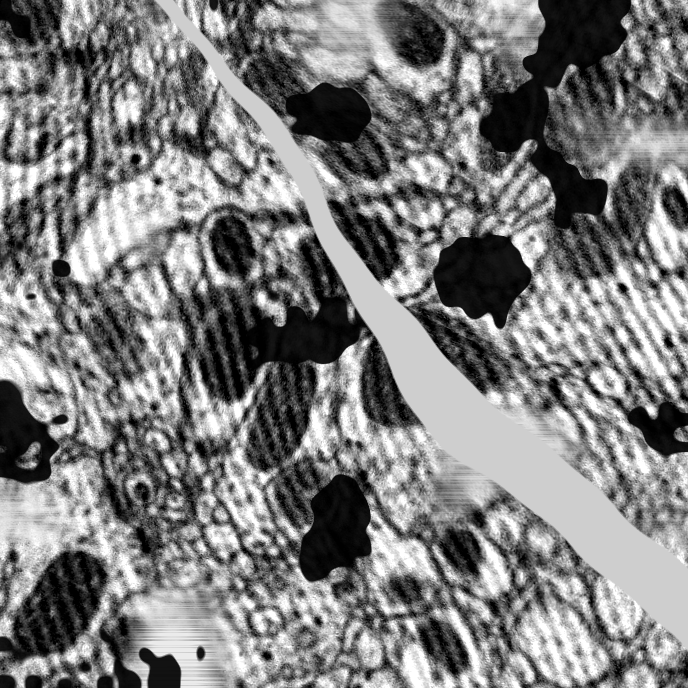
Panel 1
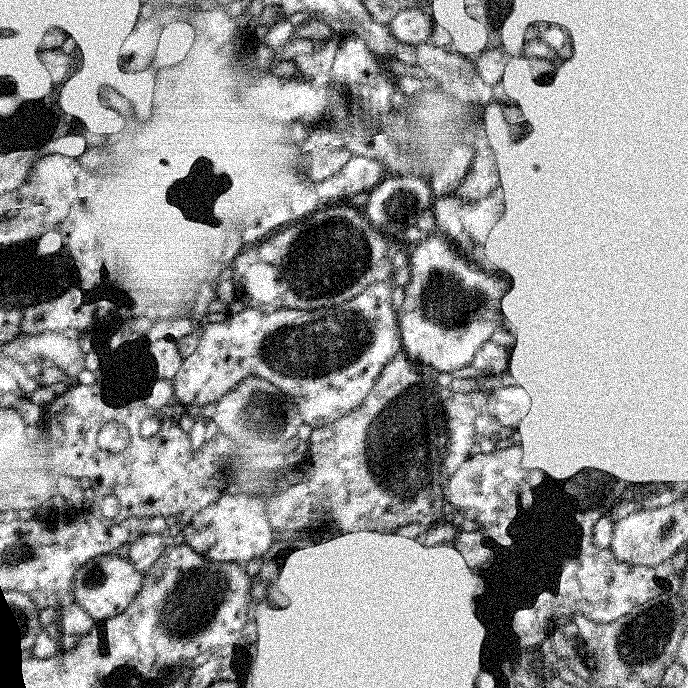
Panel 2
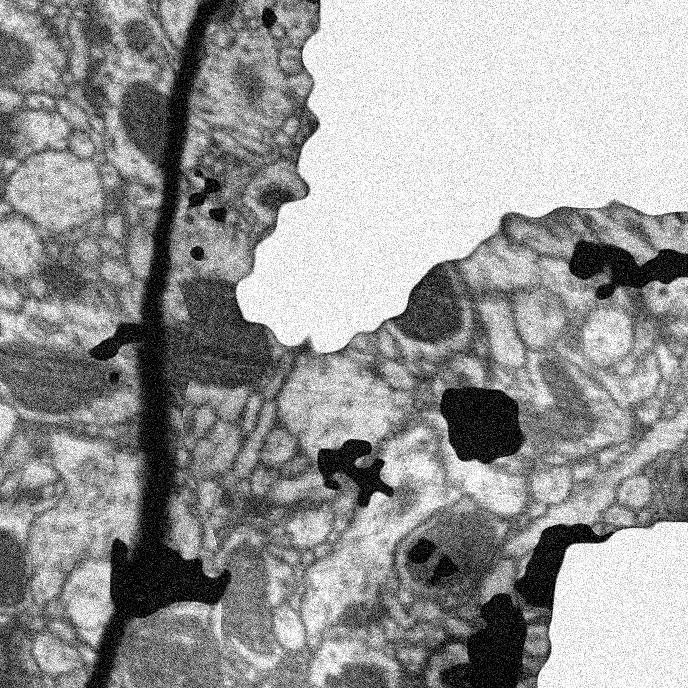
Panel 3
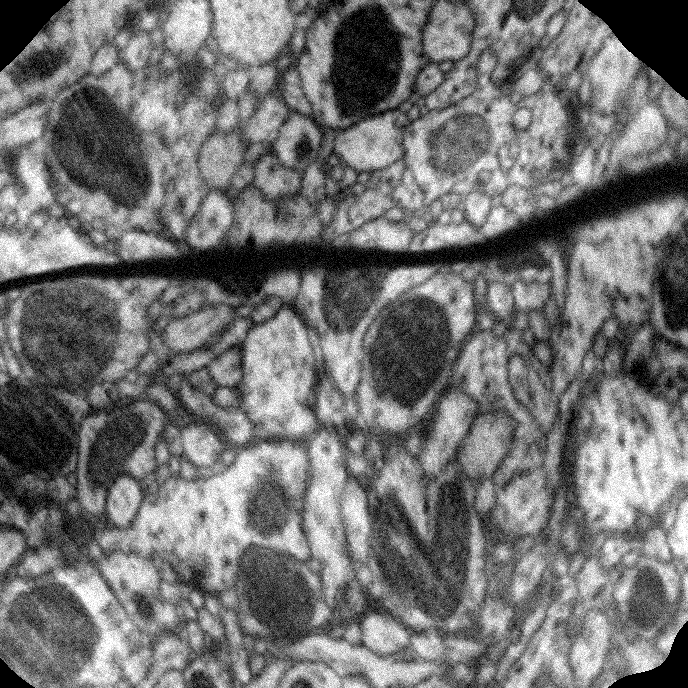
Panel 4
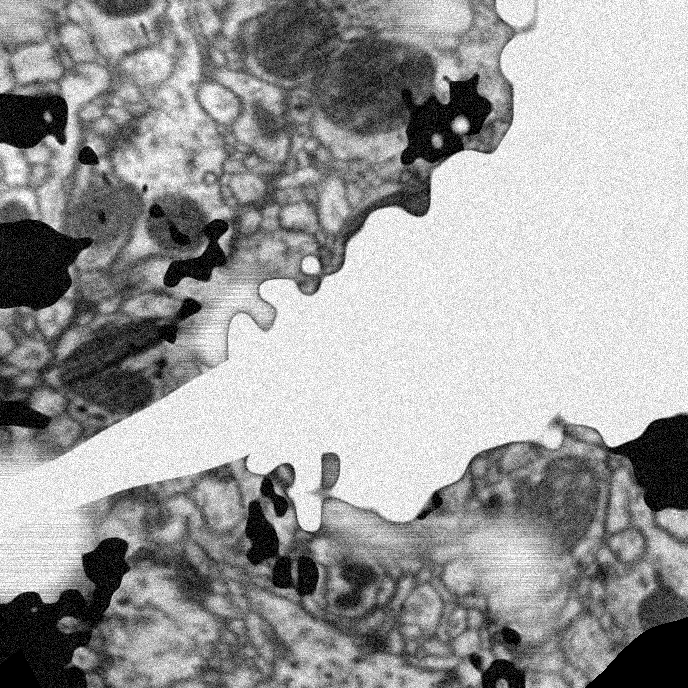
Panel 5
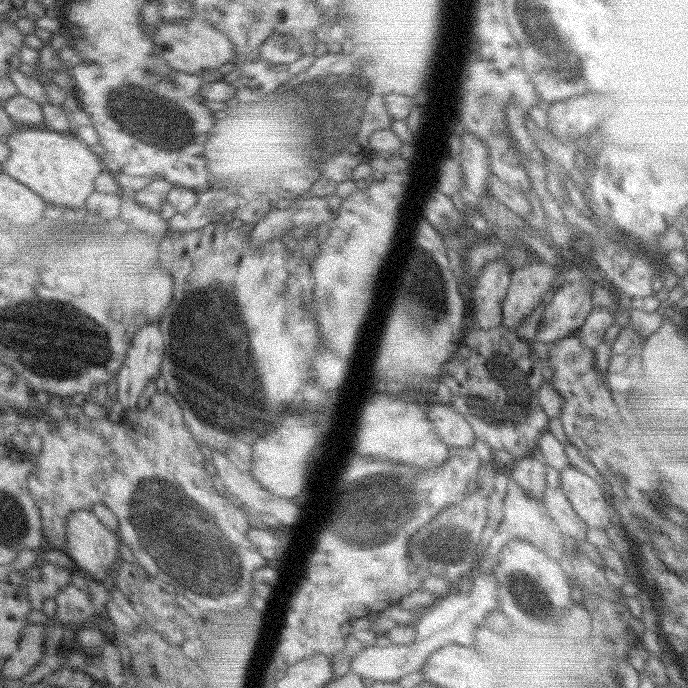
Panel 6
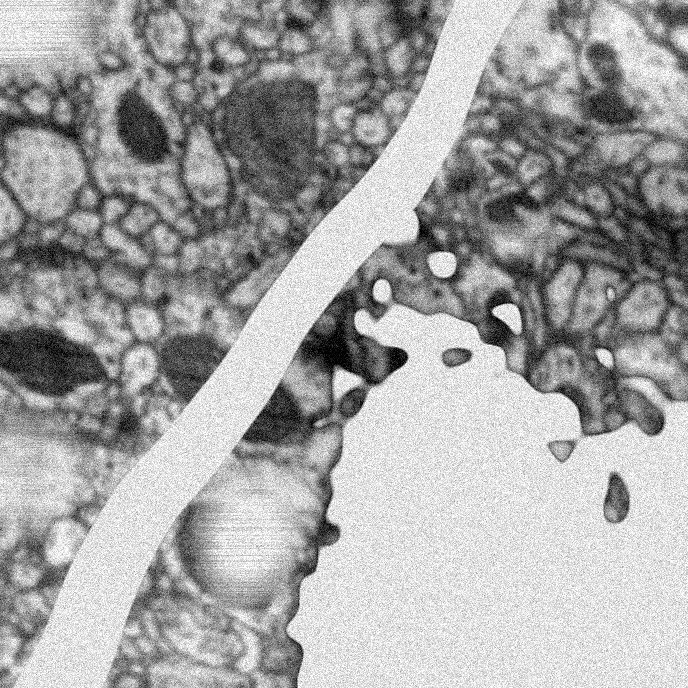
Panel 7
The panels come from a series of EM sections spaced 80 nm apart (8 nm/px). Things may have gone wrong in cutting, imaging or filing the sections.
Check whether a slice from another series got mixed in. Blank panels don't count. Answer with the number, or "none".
none

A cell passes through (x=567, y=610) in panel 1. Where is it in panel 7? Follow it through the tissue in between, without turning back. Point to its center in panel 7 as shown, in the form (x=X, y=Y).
(x=48, y=172)

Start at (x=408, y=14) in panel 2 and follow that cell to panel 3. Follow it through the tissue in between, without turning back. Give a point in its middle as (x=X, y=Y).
(x=635, y=492)

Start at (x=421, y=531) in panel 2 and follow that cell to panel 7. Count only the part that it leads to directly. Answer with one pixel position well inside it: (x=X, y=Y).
(x=145, y=322)

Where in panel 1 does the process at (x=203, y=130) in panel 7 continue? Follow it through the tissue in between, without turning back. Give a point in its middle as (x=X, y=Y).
(x=399, y=571)

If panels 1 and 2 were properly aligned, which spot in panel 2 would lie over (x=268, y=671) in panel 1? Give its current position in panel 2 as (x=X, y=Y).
(x=74, y=469)

